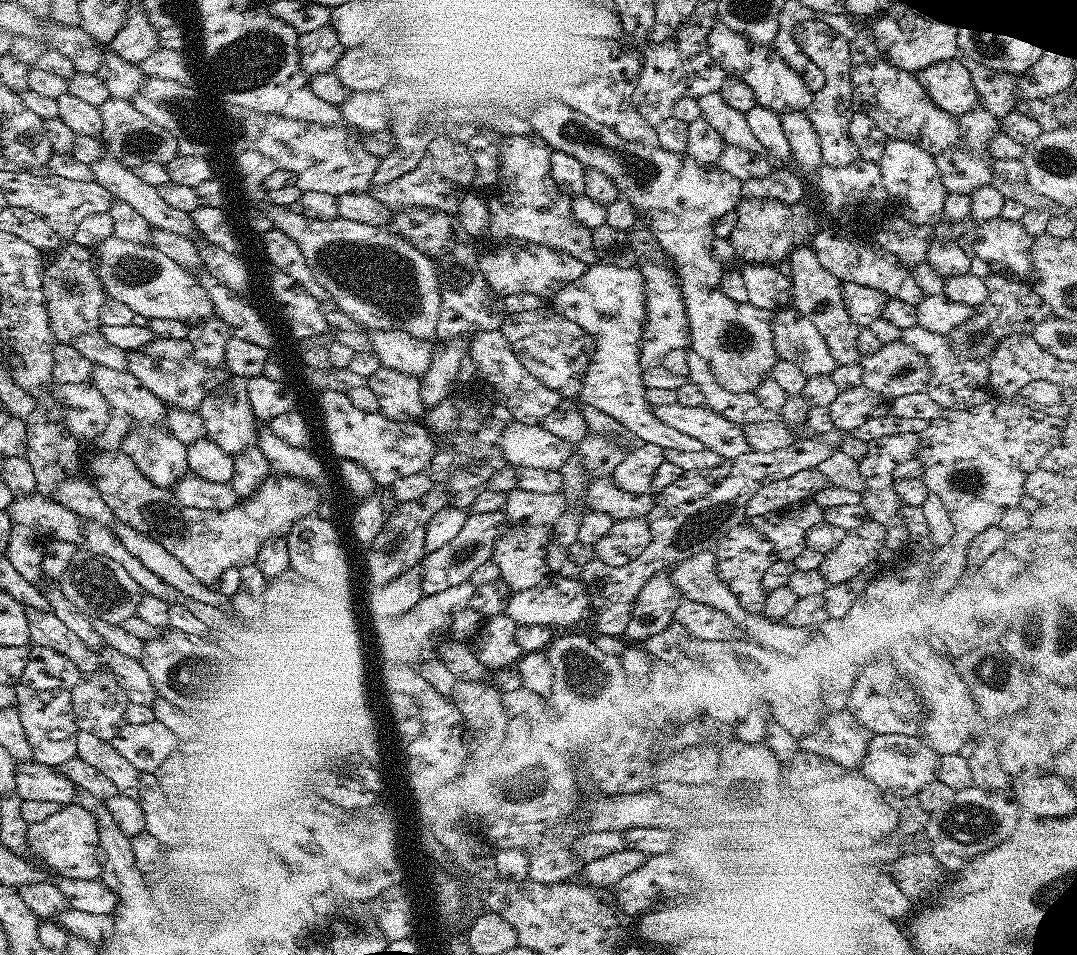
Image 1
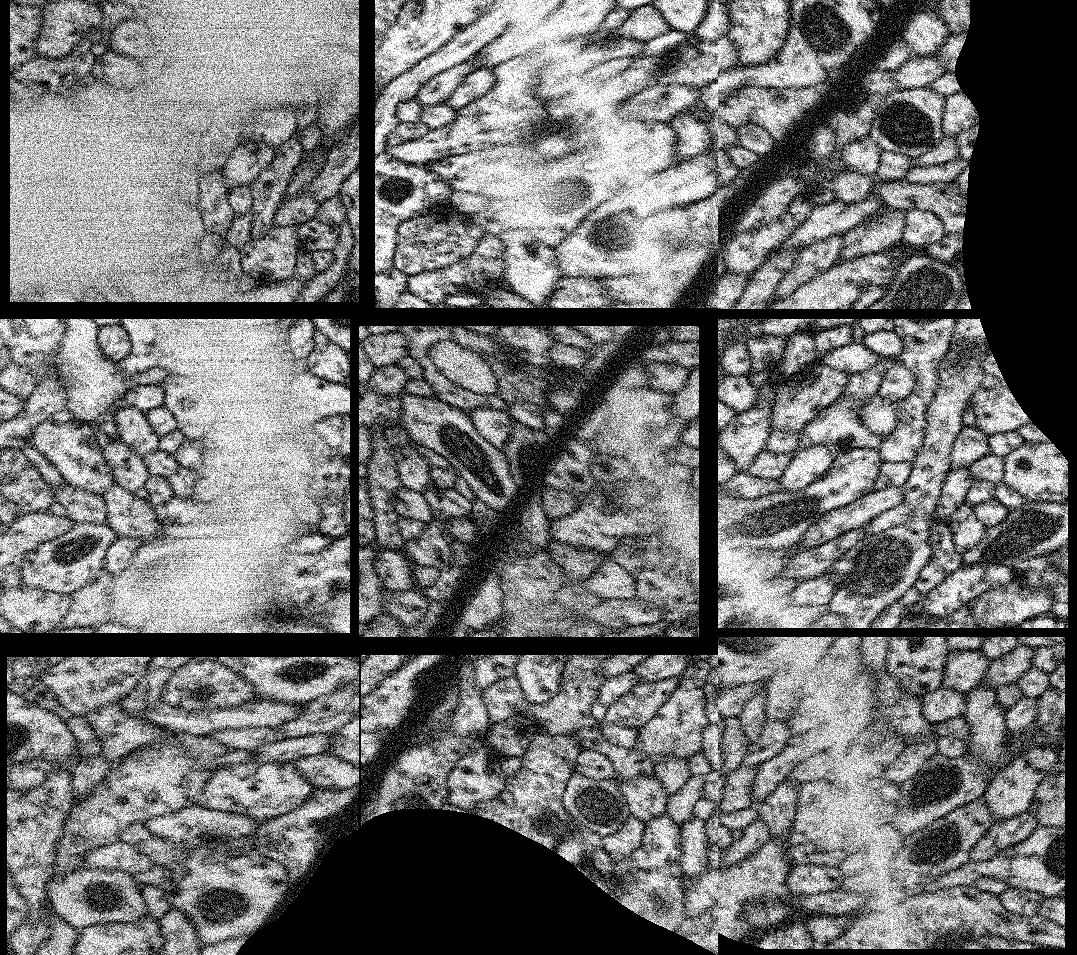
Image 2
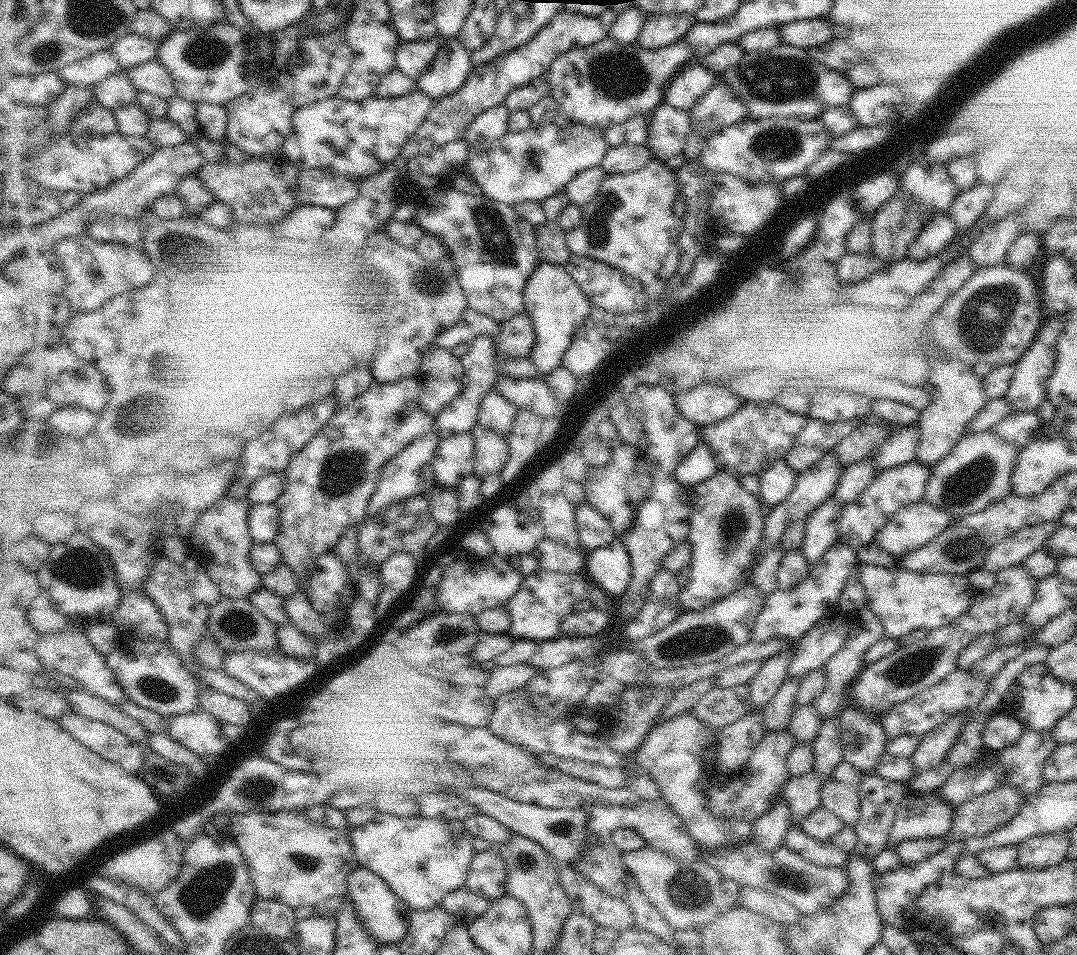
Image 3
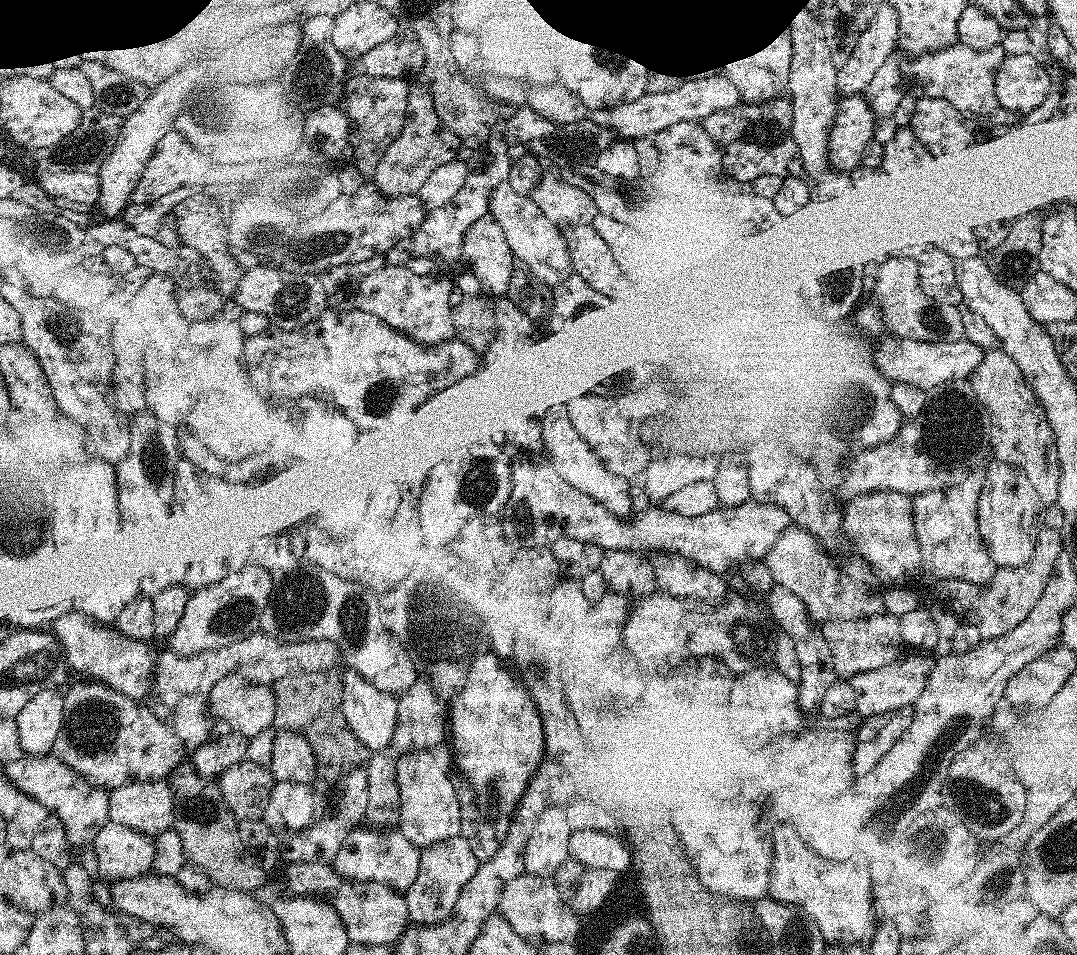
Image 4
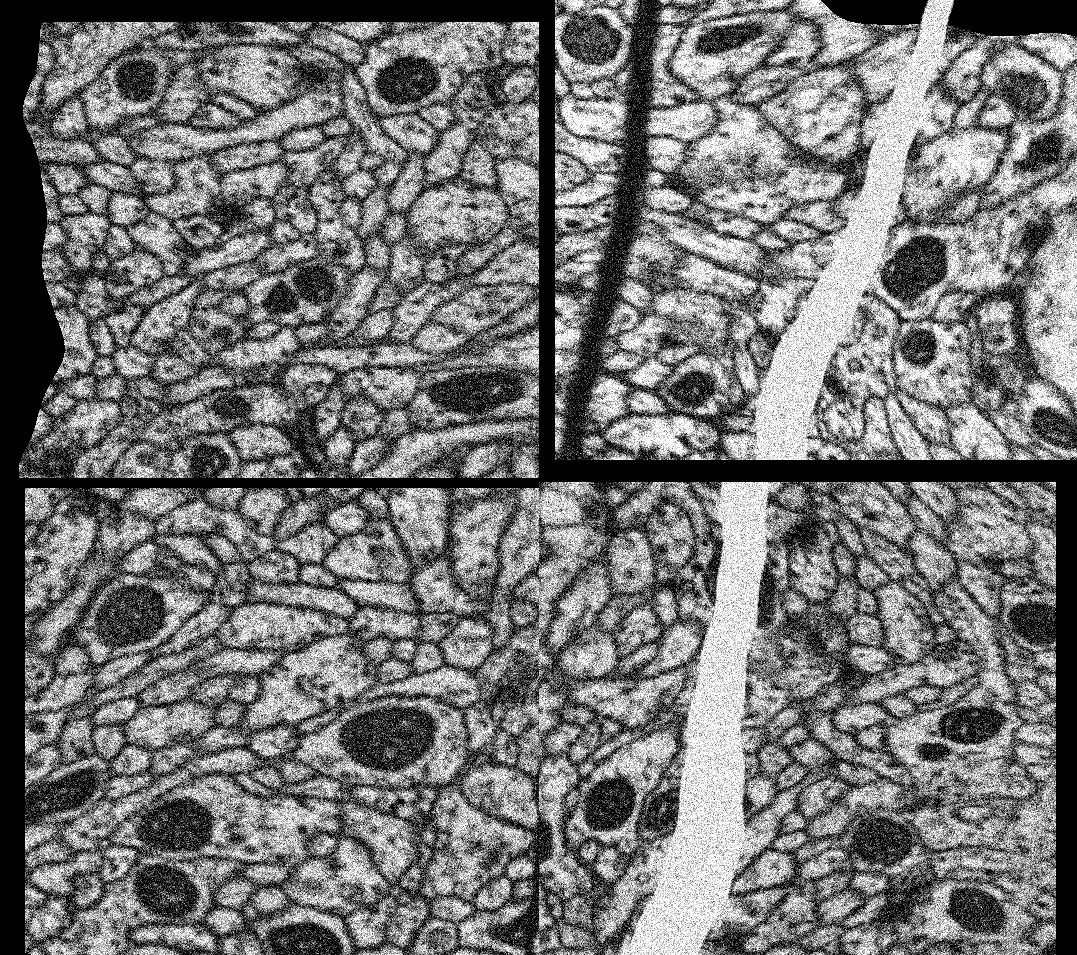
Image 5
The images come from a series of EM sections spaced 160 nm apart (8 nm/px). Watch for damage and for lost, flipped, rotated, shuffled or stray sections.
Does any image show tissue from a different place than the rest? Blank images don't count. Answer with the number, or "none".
4

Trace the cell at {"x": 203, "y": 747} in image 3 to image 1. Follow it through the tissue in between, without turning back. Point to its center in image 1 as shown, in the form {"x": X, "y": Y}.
{"x": 901, "y": 766}

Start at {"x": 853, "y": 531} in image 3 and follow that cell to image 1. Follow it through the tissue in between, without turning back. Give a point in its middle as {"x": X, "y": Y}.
{"x": 205, "y": 457}

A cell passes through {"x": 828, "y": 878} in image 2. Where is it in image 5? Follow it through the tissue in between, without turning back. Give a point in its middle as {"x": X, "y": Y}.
{"x": 343, "y": 46}

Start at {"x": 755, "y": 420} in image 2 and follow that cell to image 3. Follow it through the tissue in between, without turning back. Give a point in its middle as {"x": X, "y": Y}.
{"x": 900, "y": 449}

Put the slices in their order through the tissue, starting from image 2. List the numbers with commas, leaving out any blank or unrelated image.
2, 1, 5, 3

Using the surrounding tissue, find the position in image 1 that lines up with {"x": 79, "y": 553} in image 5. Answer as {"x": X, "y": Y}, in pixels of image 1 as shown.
{"x": 40, "y": 295}

